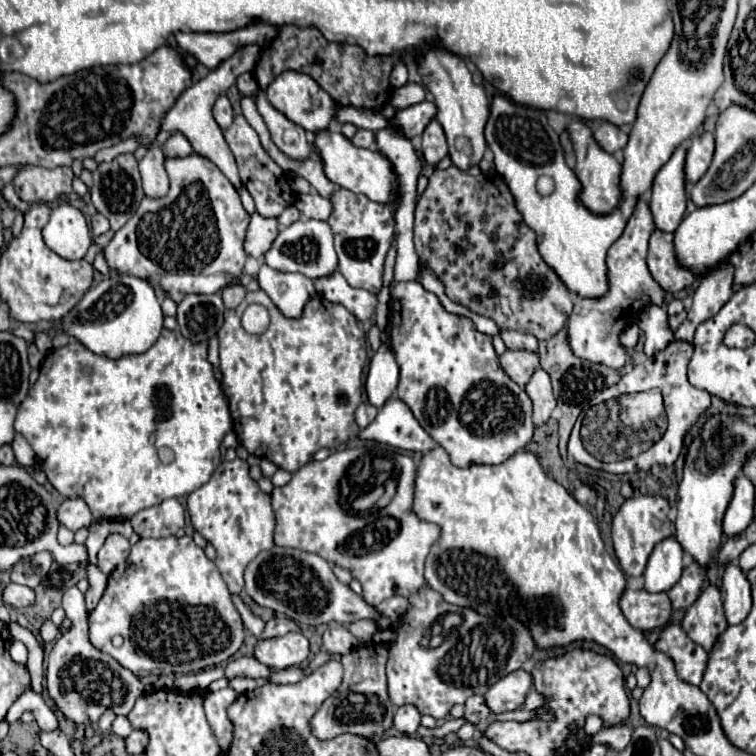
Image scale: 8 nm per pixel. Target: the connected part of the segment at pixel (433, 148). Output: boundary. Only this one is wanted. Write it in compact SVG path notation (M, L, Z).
M433 119L431 125L427 125L421 139L423 139L423 157L427 159L427 163L437 165L443 157L447 157L445 133L443 127L437 123L437 119Z

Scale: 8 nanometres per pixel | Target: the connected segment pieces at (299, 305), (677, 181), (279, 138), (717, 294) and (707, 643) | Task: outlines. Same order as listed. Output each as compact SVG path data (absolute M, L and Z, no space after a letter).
M261 265L257 279L261 289L285 317L299 317L303 313L303 305L317 295L313 281L301 273L279 273L267 265Z
M679 146L653 181L651 195L651 213L655 227L661 231L675 231L687 209L687 191L685 191L686 149Z
M259 89L259 93L255 95L255 103L257 103L257 111L263 117L269 133L271 133L271 141L289 157L295 161L305 161L311 153L311 147L305 139L305 131L295 125L293 121L289 121L283 113L279 113L265 97L265 91Z
M723 265L725 269L719 269L707 277L701 279L701 285L697 287L693 295L691 309L687 313L687 319L679 325L675 331L675 337L681 341L691 343L695 329L713 317L731 297L731 285L733 285L733 271L729 269L731 265Z
M709 585L703 589L699 599L685 611L681 627L703 649L713 647L717 635L727 629L719 587Z

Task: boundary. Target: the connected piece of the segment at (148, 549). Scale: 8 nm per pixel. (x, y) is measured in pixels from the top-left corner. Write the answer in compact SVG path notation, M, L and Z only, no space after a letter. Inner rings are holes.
M189 535L181 539L141 539L135 543L125 565L117 567L115 573L109 575L107 589L97 607L87 615L87 621L91 643L103 653L109 653L117 663L133 671L137 677L191 673L209 665L219 665L241 647L245 637L241 615L231 601L231 593L227 591L221 573Z

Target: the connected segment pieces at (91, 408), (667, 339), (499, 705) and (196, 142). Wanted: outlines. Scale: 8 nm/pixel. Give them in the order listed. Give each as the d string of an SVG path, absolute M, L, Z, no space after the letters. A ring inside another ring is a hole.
M163 329L159 339L155 341L155 345L151 345L151 349L147 349L147 353L139 353L139 355L131 355L131 357L119 357L119 359L109 359L97 353L91 353L83 343L79 343L77 339L71 339L65 347L61 349L53 349L47 359L43 361L41 369L39 369L39 377L35 381L35 385L29 389L27 397L23 399L23 403L19 405L19 413L17 413L17 433L21 433L27 443L33 447L37 461L41 465L41 469L45 471L45 475L49 477L49 483L63 495L63 497L79 497L83 499L91 513L93 519L129 519L131 515L135 515L141 509L159 505L165 499L171 497L181 497L181 495L189 495L195 489L199 489L203 483L209 481L211 473L215 471L215 467L221 461L221 441L223 437L233 429L233 419L229 413L229 405L223 397L221 385L215 379L213 373L213 365L207 359L207 343L195 343L195 341L187 341L179 329L171 331L171 329ZM167 447L173 451L173 461L171 463L163 463L159 459L159 449Z
M649 305L639 315L639 329L645 333L645 353L653 355L665 349L675 337L663 307Z
M517 669L515 673L509 673L507 677L501 677L491 689L485 693L487 707L493 713L503 713L503 711L513 711L523 705L525 695L529 693L533 681L531 675L525 669Z
M245 45L243 49L235 51L227 61L219 63L219 65L217 65L215 69L211 69L203 79L199 79L199 81L195 81L191 87L187 87L187 89L177 97L175 105L173 105L173 107L163 115L163 119L161 119L161 131L171 131L171 133L173 133L173 131L181 131L181 133L189 139L189 143L193 145L193 149L195 149L199 155L211 159L211 161L223 171L223 175L225 175L225 177L233 183L233 187L243 195L243 197L241 197L241 199L245 201L243 207L245 207L249 213L255 211L255 205L253 205L251 199L247 199L247 193L245 193L245 189L243 189L243 183L241 183L241 179L239 179L239 175L237 175L237 165L235 165L233 153L231 153L231 149L229 149L229 145L227 145L227 141L225 141L225 137L223 137L221 127L215 123L215 119L213 119L213 115L211 115L211 109L213 109L215 99L217 99L221 93L225 93L225 91L235 83L235 79L237 79L241 73L255 69L255 65L257 65L257 61L259 61L259 53L261 53L261 47L259 47L259 45Z

